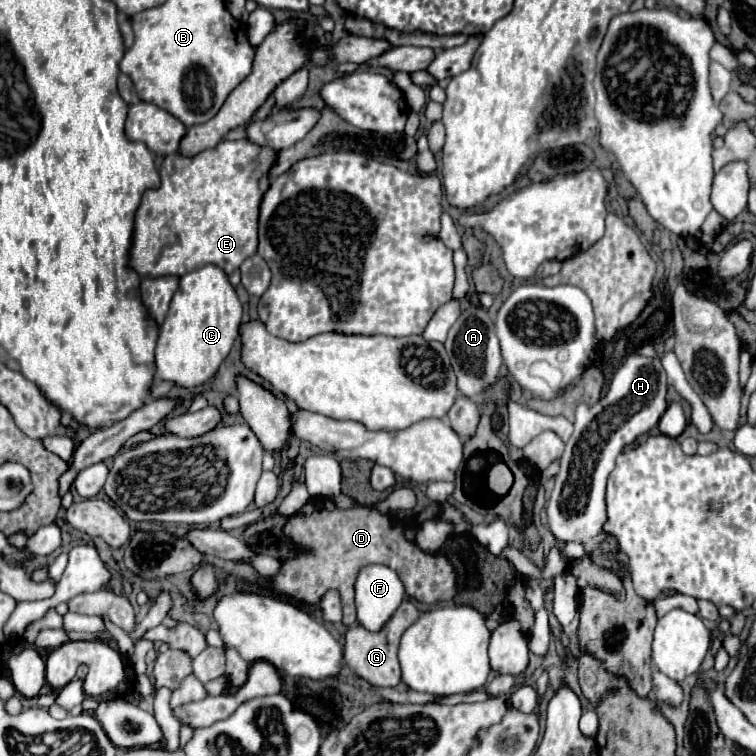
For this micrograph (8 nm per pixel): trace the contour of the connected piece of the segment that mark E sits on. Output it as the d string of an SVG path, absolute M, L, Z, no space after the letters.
M222 139L216 147L206 149L194 157L172 153L160 165L160 189L146 191L136 213L134 245L130 265L140 275L184 275L202 265L218 265L228 275L242 265L242 261L256 253L258 247L258 215L264 193L270 187L270 169L278 161L278 151L262 147L250 139L228 141Z

